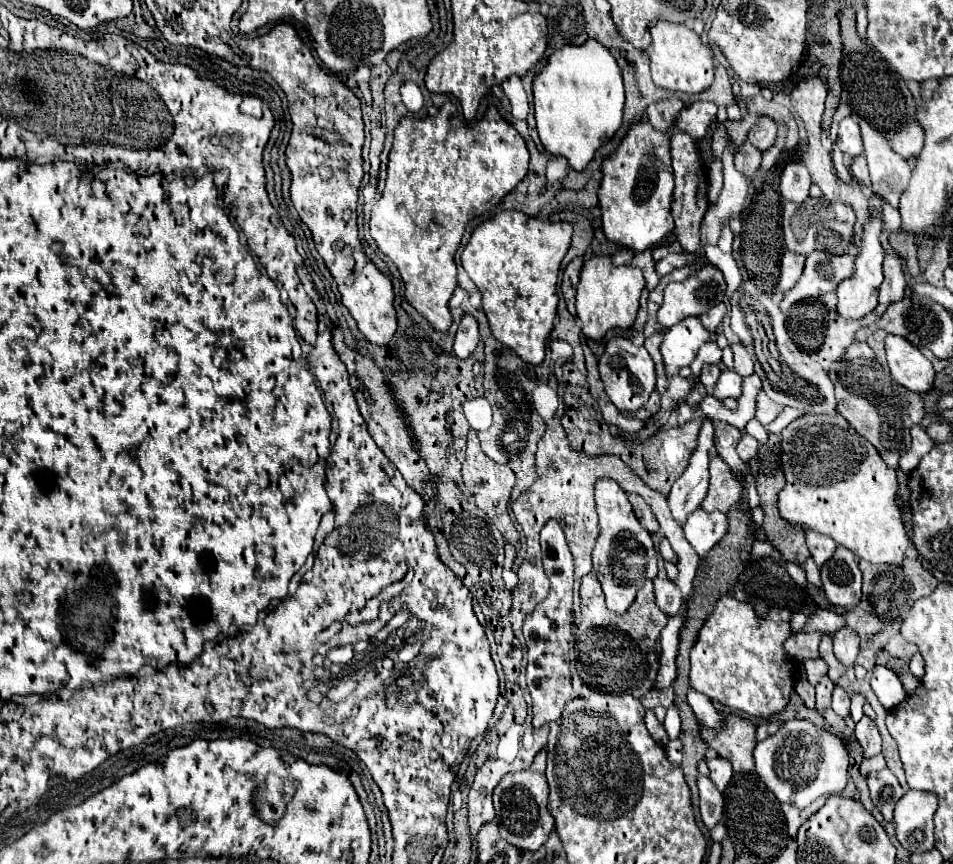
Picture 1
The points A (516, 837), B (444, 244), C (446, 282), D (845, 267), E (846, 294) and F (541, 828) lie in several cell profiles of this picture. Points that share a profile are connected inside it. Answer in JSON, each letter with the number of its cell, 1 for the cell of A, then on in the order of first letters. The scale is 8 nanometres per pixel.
{"A":1,"B":2,"C":2,"D":3,"E":4,"F":1}

